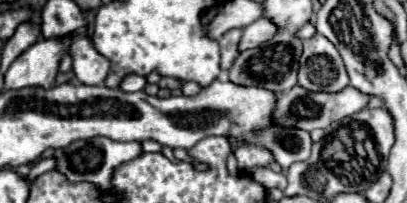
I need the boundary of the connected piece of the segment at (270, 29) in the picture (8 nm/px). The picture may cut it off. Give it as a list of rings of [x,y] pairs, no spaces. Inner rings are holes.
[[[260,17],[252,25],[244,27],[244,35],[242,35],[242,41],[240,41],[240,51],[246,51],[246,49],[258,47],[258,45],[270,41],[276,35],[276,31],[278,31],[276,23],[272,23],[268,17]]]

